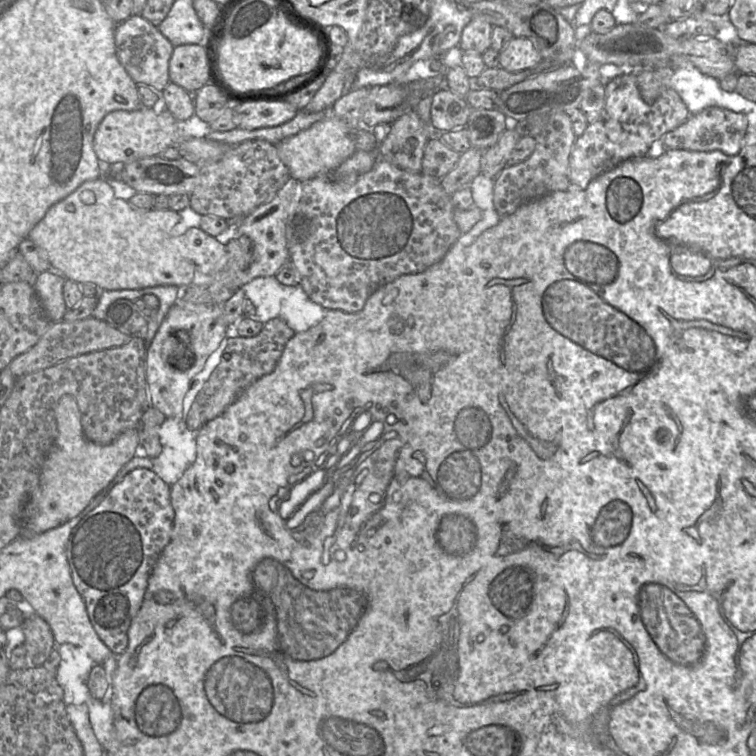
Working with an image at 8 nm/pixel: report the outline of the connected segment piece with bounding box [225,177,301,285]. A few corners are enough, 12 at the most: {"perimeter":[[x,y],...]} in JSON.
{"perimeter":[[289,178],[225,237],[246,235],[252,261],[241,285],[289,262],[286,223],[301,197]]}

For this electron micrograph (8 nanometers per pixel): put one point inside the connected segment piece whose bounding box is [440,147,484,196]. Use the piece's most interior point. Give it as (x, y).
(468, 166)

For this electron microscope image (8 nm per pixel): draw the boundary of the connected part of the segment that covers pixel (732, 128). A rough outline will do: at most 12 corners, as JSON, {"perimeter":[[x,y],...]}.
{"perimeter":[[712,106],[662,138],[664,150],[744,146],[743,113]]}

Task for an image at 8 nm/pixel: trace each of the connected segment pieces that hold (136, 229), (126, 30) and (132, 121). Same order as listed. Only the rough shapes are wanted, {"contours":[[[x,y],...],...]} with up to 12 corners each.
{"contours":[[[83,182],[29,232],[103,290],[209,279],[225,237]],[[141,15],[117,24],[119,62],[137,85],[170,82],[170,41]],[[165,107],[115,110],[98,125],[103,165],[157,156],[179,143]]]}

